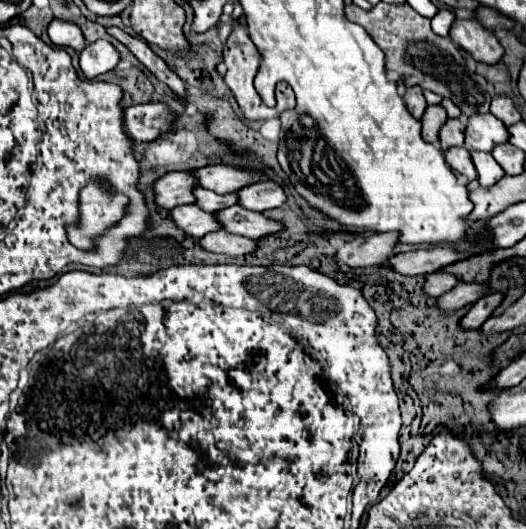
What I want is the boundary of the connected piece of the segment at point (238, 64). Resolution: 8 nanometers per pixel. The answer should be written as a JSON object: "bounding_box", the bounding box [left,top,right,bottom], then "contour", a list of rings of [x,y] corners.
{"bounding_box":[224,25,295,121],"contour":[[[240,25],[234,27],[234,31],[230,33],[230,37],[228,37],[226,45],[224,45],[224,63],[226,63],[226,67],[228,67],[226,77],[224,77],[224,83],[230,87],[232,95],[234,95],[236,101],[238,101],[238,107],[240,107],[240,111],[244,113],[246,119],[250,119],[250,121],[274,119],[279,117],[283,111],[295,107],[295,95],[288,84],[285,86],[285,92],[276,92],[277,103],[275,107],[266,107],[266,105],[262,103],[262,99],[260,99],[260,95],[256,93],[254,83],[252,83],[254,77],[256,77],[256,73],[258,73],[258,67],[260,67],[260,51],[258,51],[256,45],[252,43],[248,31],[246,31],[244,27],[240,27]]]}

